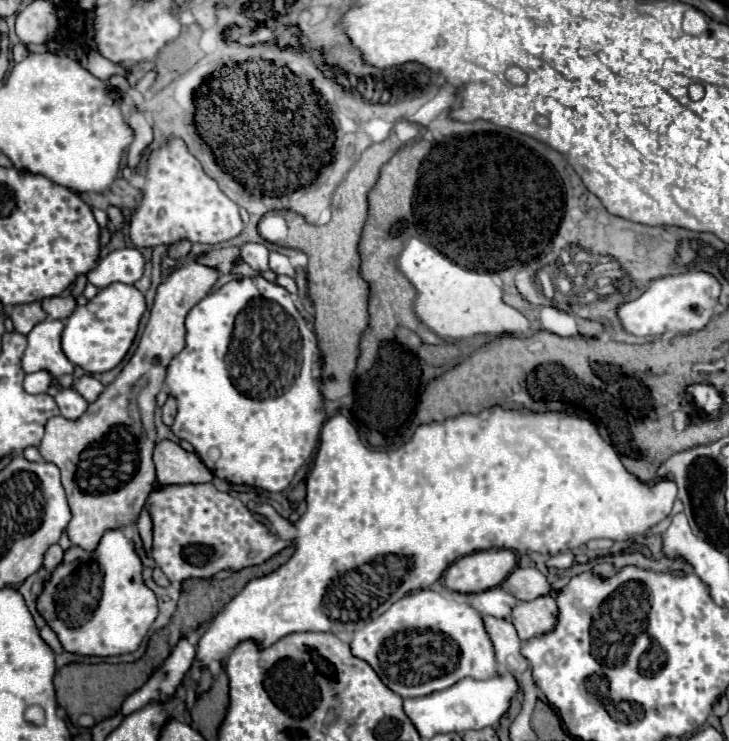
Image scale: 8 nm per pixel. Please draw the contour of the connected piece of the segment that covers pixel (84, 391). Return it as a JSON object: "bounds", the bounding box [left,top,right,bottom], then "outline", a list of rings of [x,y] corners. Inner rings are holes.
{"bounds":[76,374,104,402],"outline":[[[84,374],[84,376],[80,376],[78,382],[76,382],[76,390],[78,390],[88,402],[94,402],[94,400],[100,396],[100,392],[104,390],[104,386],[102,386],[94,376]]]}

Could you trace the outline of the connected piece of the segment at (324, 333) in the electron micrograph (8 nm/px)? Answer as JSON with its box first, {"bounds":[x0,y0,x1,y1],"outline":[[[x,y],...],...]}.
{"bounds":[280,132,402,400],"outline":[[[392,132],[384,142],[372,144],[364,150],[360,160],[348,172],[342,188],[342,198],[332,208],[332,220],[324,226],[308,224],[300,214],[282,212],[288,224],[288,236],[280,246],[290,246],[308,256],[306,280],[308,298],[314,304],[314,334],[322,352],[322,386],[320,392],[326,400],[338,400],[352,392],[352,372],[358,360],[360,334],[368,324],[368,284],[360,276],[360,254],[358,242],[360,232],[368,216],[366,196],[380,176],[382,164],[386,164],[402,142]]]}

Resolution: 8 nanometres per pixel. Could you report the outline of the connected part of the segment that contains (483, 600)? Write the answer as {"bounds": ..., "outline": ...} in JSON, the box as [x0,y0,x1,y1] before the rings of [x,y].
{"bounds":[468,586,518,618],"outline":[[[500,586],[484,590],[480,594],[472,594],[468,600],[482,616],[494,616],[494,618],[510,618],[512,608],[518,604],[518,600],[508,592],[502,592]]]}

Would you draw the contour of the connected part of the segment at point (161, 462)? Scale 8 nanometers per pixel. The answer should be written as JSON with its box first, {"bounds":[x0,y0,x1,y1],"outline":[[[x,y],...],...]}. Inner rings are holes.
{"bounds":[154,440,212,484],"outline":[[[162,440],[154,448],[156,480],[160,484],[198,484],[212,482],[212,472],[202,464],[202,460],[188,452],[178,460],[178,450],[184,450],[172,440]]]}

